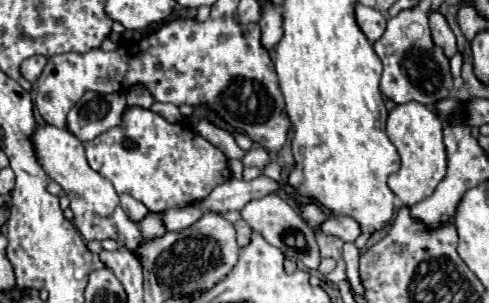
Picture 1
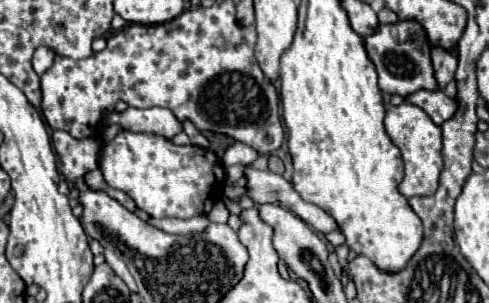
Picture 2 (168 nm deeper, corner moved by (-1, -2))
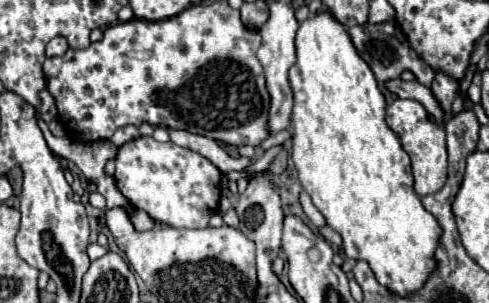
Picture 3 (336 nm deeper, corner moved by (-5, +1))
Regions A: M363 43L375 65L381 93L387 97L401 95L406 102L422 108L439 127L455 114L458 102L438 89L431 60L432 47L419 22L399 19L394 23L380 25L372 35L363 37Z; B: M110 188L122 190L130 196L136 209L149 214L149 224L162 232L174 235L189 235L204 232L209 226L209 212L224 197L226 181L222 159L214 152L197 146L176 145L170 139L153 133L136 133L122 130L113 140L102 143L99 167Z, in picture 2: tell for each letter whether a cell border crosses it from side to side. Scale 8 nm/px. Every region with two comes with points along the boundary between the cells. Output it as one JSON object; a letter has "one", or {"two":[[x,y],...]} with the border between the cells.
{"A":{"two":[[437,89],[420,89],[407,95],[404,99]]},"B":{"two":[[206,216],[196,215],[186,219],[171,216],[149,217]]}}

